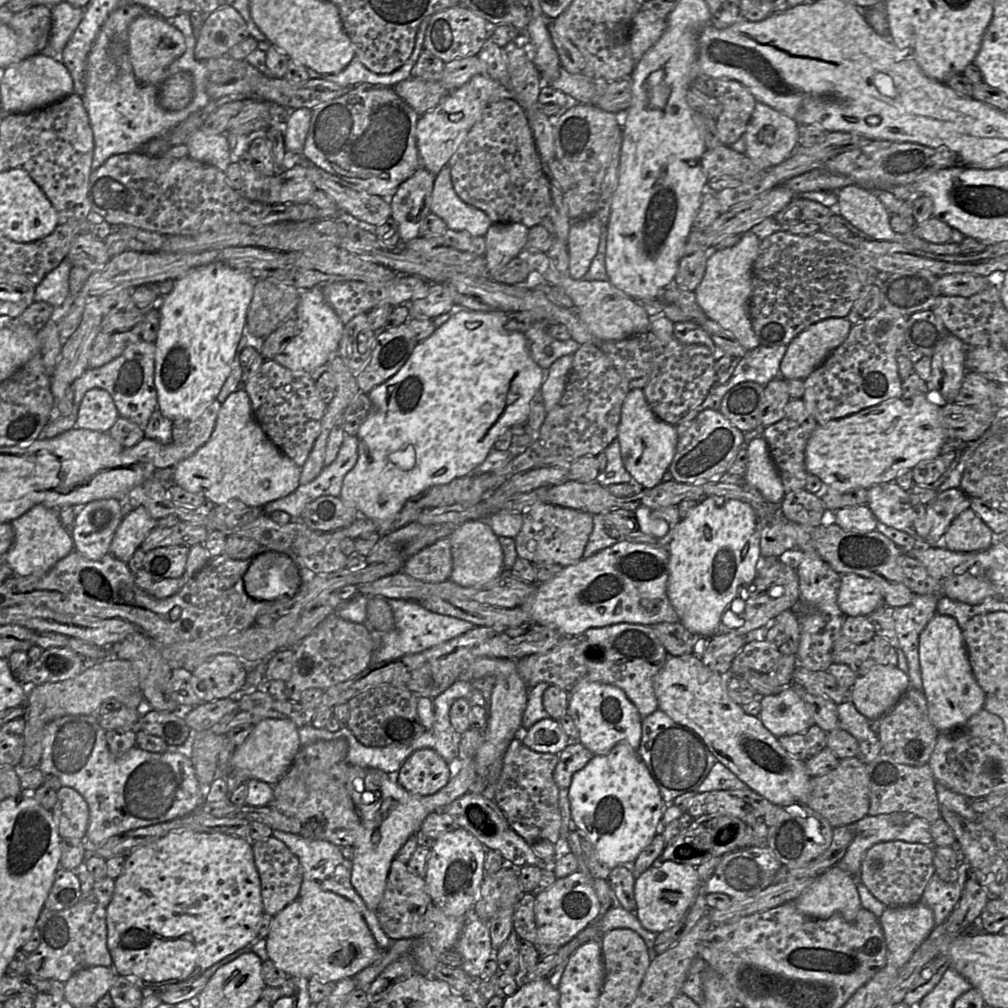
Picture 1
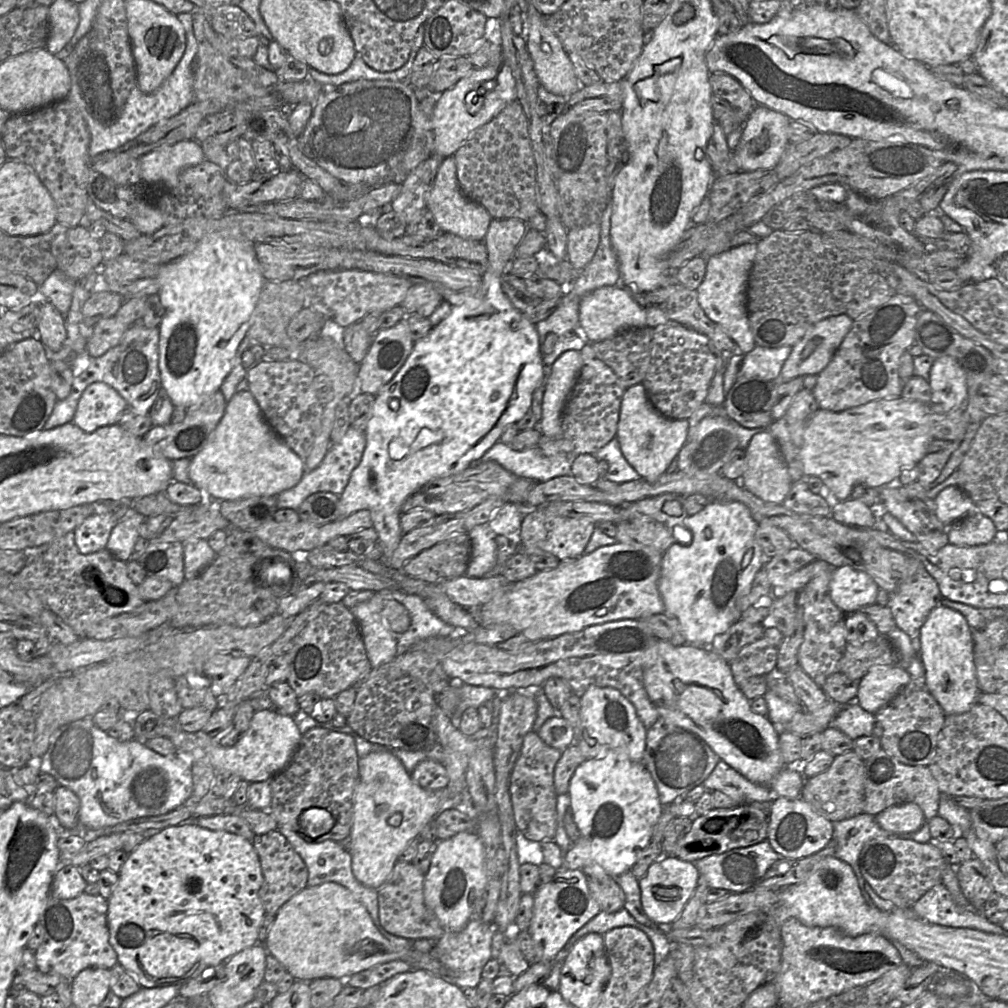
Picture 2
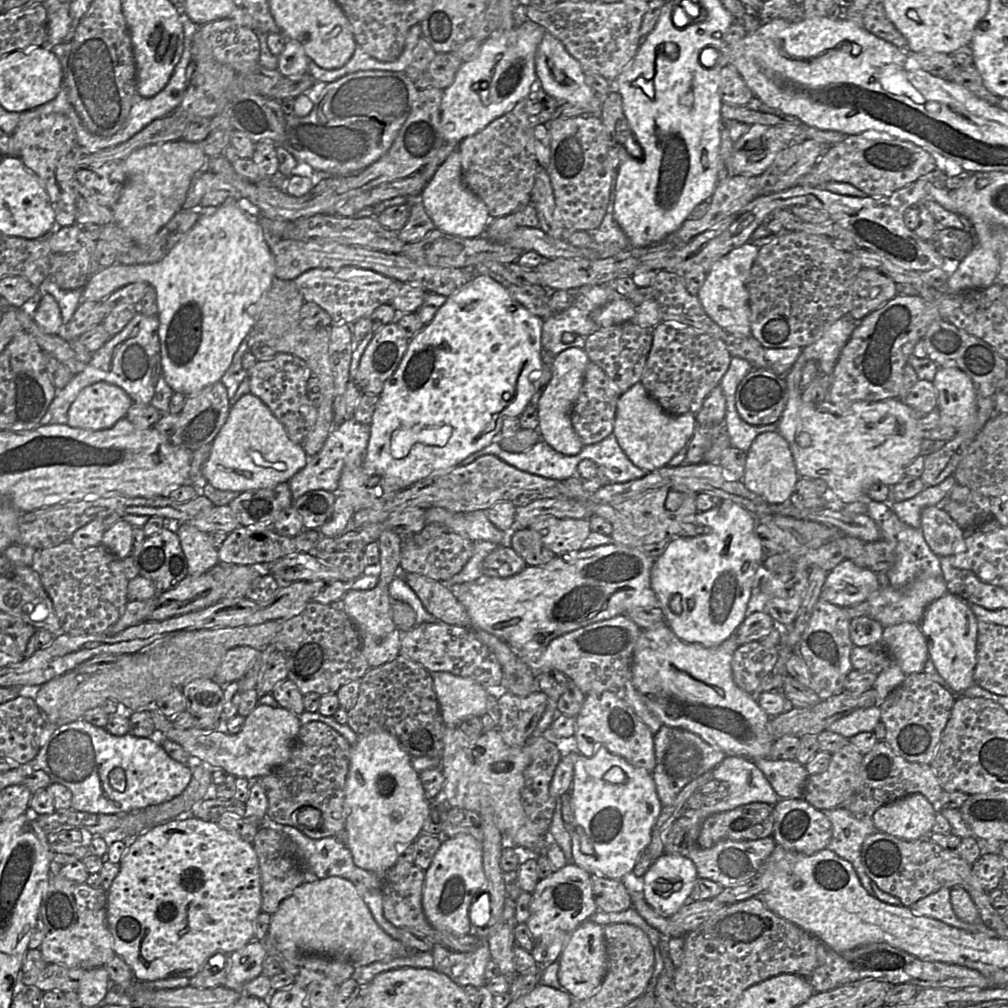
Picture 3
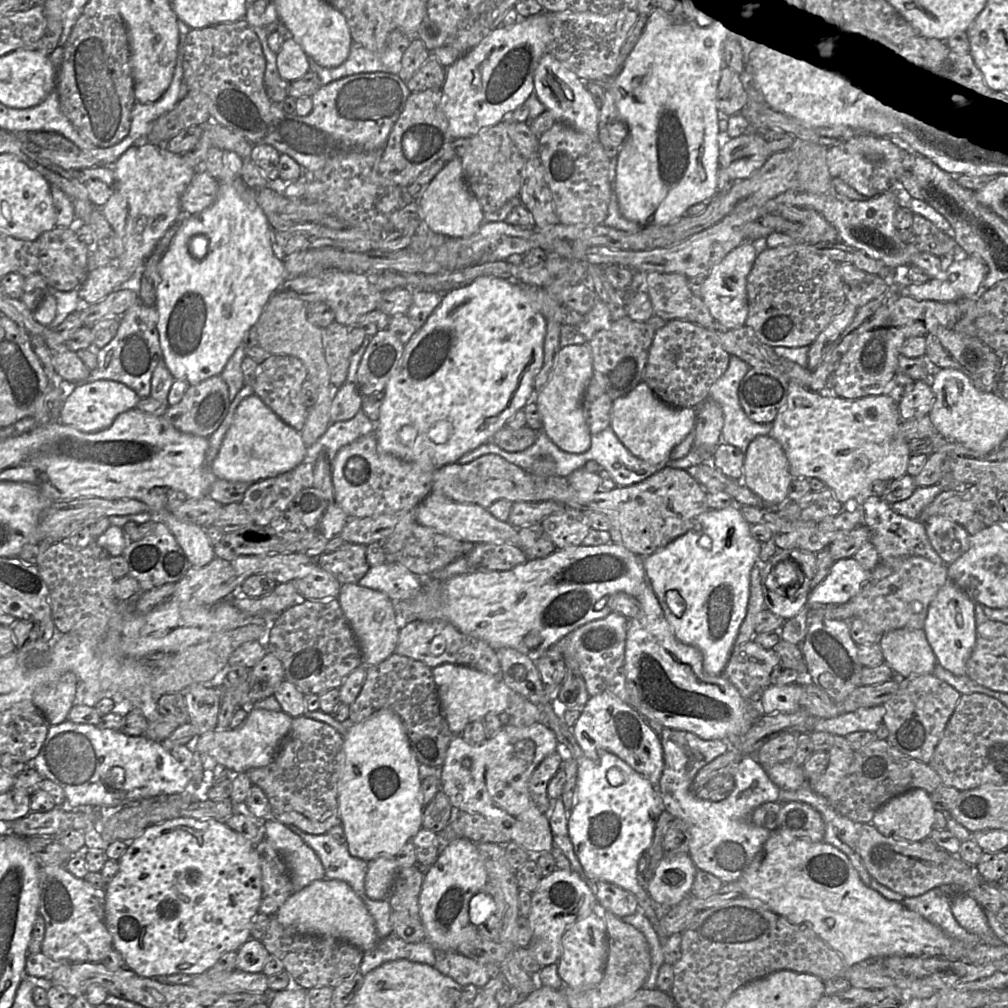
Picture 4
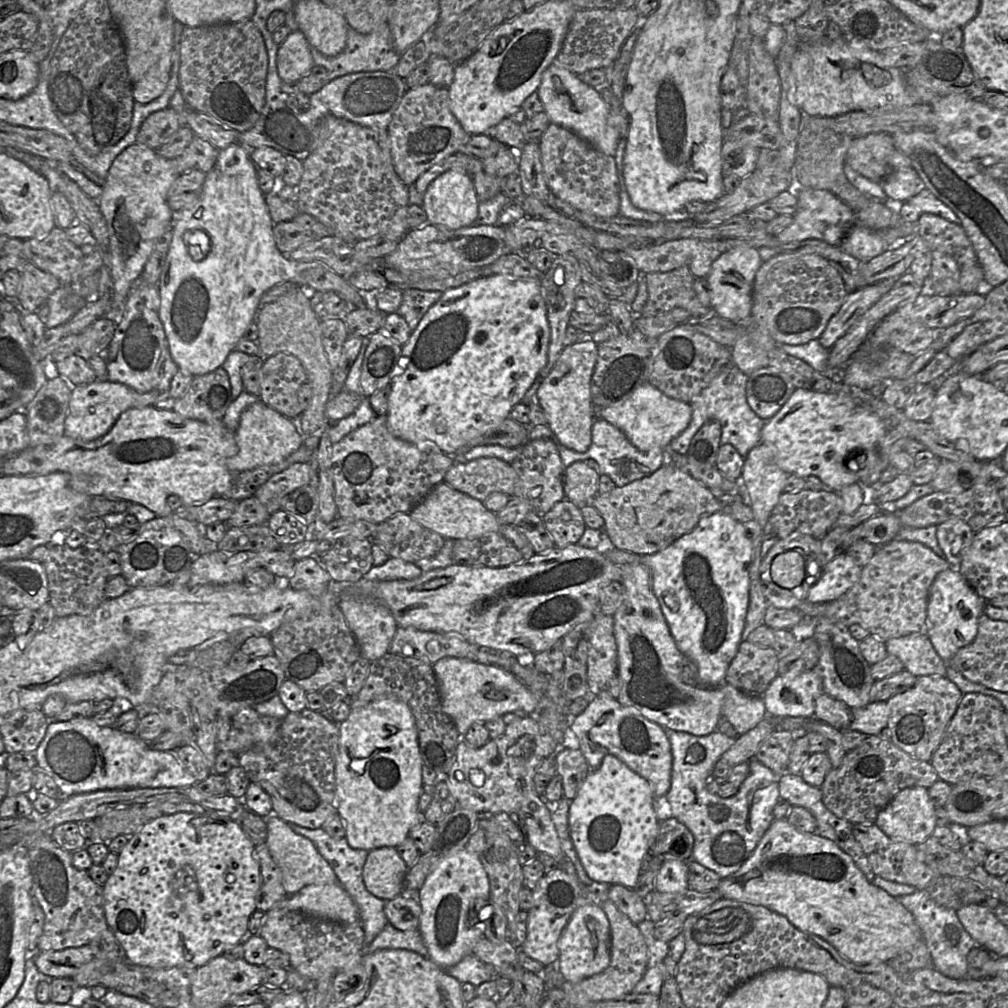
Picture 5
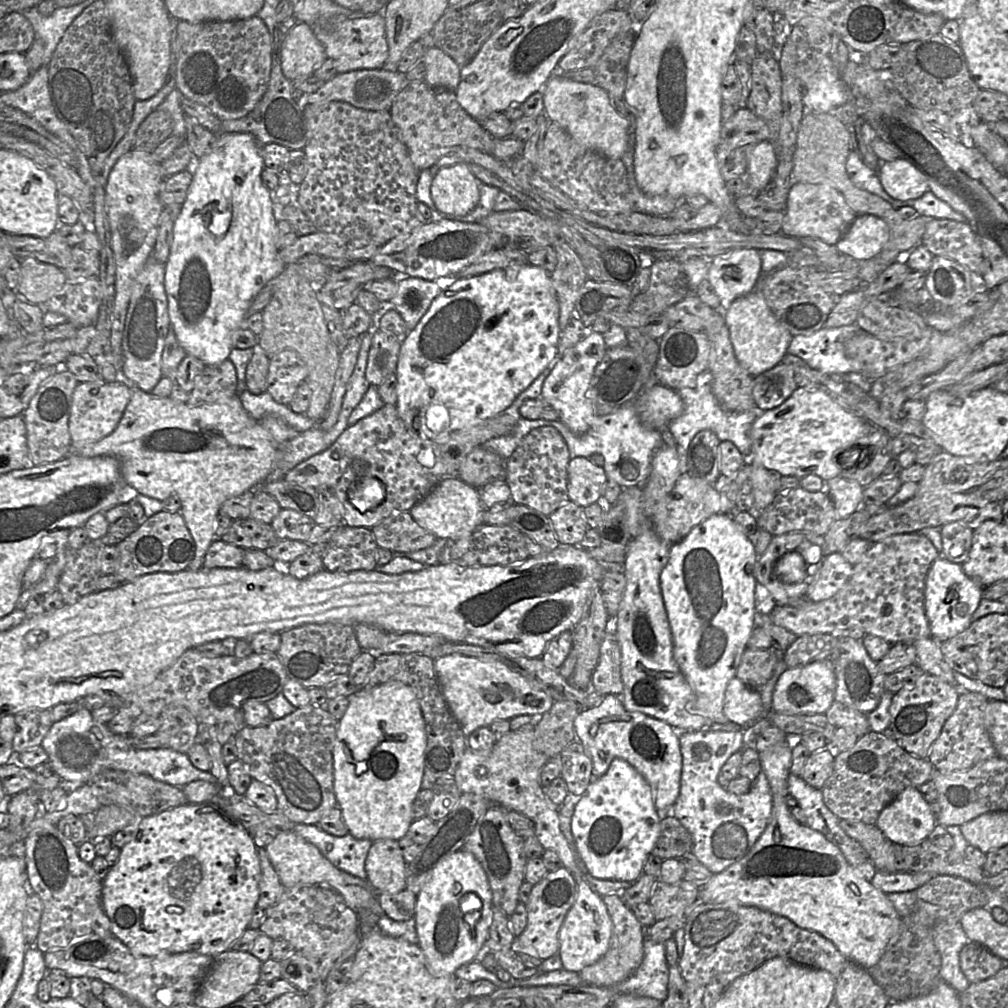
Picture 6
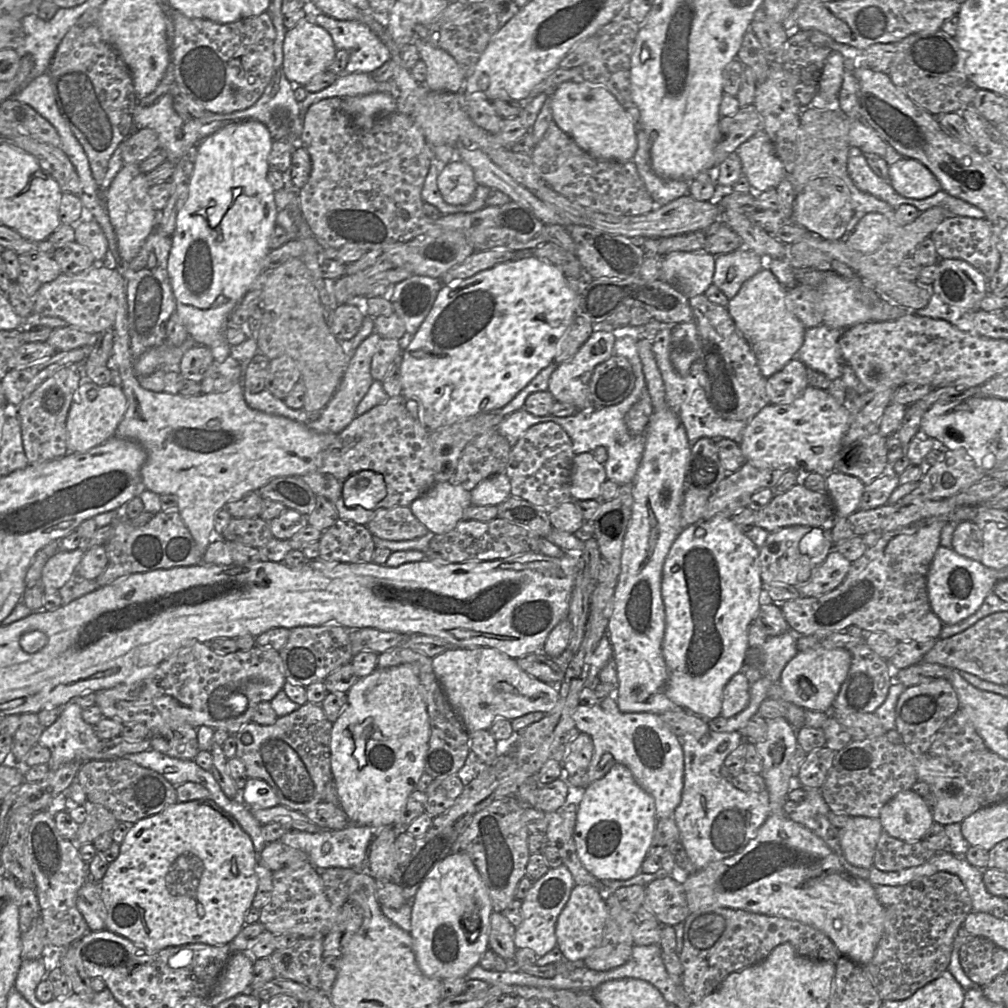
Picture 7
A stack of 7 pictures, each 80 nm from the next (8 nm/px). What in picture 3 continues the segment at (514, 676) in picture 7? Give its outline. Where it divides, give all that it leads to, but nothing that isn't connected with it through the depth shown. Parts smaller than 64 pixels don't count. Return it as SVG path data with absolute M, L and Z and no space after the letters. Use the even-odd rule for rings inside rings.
M449 672L432 673L441 716L447 727L458 725L469 716L481 717L493 709L495 697L472 679Z

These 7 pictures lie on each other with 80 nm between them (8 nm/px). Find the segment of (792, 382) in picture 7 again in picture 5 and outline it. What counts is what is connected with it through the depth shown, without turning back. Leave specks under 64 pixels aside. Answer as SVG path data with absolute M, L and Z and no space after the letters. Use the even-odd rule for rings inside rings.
M768 366L748 376L746 400L759 418L768 421L781 409L795 389L788 374Z

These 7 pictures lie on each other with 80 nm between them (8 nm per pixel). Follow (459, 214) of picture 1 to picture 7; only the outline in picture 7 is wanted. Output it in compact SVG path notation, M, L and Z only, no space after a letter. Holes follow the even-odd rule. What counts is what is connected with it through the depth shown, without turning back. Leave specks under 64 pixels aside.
M455 159L444 166L438 175L437 185L444 201L456 206L467 204L472 199L477 182L472 168Z

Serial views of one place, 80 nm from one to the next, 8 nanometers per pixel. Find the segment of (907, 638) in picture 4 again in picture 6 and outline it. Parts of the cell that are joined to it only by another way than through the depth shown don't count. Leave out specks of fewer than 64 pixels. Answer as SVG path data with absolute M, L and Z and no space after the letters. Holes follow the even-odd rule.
M930 637L930 638L922 638L922 639L915 640L912 642L912 644L916 650L916 660L914 664L919 666L926 674L937 676L940 679L947 682L948 684L955 686L959 695L964 692L970 692L959 687L958 683L956 682L953 676L952 668L946 663L946 661L942 656L939 642L937 642L936 640Z

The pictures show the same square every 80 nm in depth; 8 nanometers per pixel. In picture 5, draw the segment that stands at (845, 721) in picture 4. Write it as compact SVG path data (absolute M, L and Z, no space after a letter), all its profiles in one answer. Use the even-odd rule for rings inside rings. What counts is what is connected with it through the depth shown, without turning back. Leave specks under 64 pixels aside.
M887 701L870 702L864 707L852 710L849 730L862 732L866 735L879 735L887 727L890 715Z

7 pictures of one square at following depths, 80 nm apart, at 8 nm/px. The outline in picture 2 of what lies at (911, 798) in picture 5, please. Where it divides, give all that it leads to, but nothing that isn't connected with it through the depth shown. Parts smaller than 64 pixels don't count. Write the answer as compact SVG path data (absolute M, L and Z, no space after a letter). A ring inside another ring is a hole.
M915 803L890 806L875 818L882 829L896 836L916 832L926 823L921 808Z

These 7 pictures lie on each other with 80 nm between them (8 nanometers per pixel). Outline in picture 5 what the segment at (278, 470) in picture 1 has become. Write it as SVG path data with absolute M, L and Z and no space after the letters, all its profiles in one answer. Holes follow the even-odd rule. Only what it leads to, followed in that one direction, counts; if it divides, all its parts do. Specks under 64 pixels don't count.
M261 400L243 411L239 426L234 433L238 453L226 461L226 466L232 473L240 473L260 466L278 463L298 450L304 441L304 435L297 426L297 420L283 416Z

